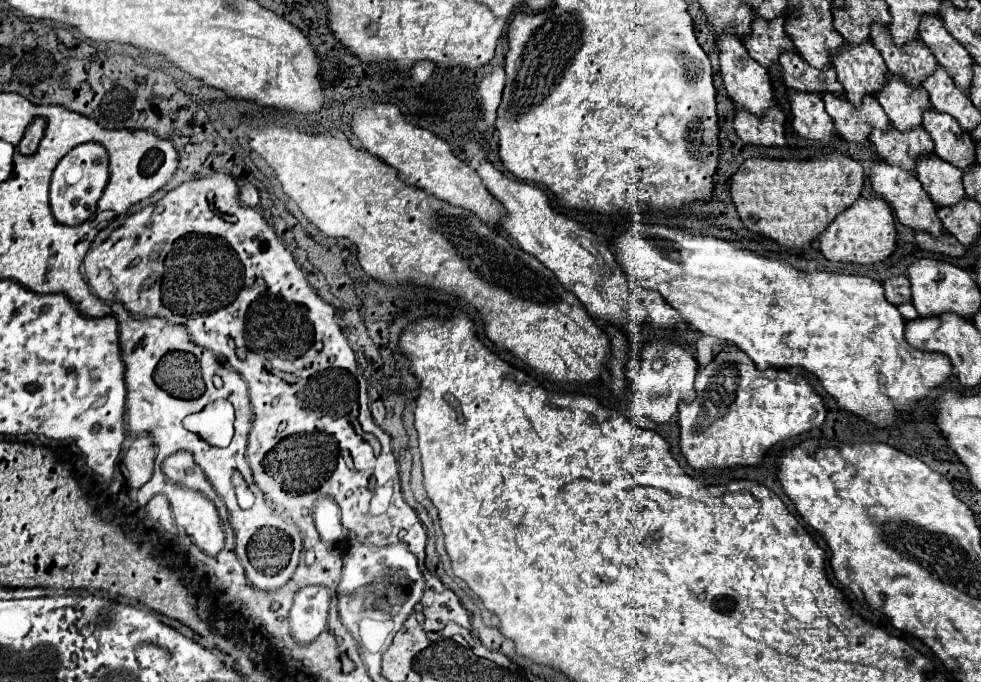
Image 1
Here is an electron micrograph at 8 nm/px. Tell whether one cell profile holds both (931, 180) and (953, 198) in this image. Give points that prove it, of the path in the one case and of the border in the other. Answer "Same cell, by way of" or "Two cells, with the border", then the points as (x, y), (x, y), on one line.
Same cell, by way of (939, 181)

